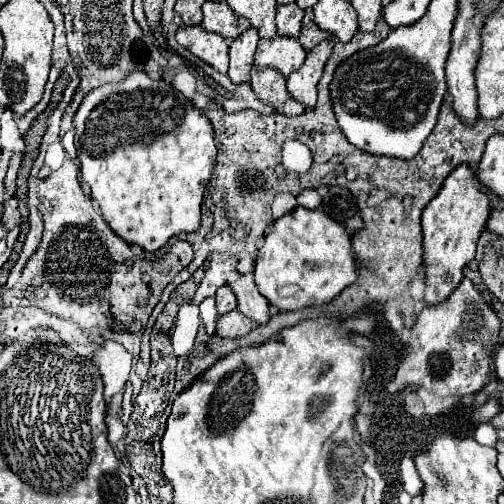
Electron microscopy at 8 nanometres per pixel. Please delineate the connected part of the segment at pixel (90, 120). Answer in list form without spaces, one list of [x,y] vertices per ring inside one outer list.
[[[134,71],[124,81],[88,93],[74,115],[80,173],[90,185],[92,199],[100,205],[104,221],[118,237],[146,251],[158,251],[170,237],[194,233],[200,227],[200,205],[214,169],[216,145],[212,123],[204,111],[192,105],[164,79],[154,81],[144,71]]]

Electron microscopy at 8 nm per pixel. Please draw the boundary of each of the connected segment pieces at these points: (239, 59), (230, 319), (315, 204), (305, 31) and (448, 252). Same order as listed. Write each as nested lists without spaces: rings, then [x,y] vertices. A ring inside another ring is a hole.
[[[250,27],[248,31],[244,31],[236,39],[232,39],[230,67],[228,67],[228,77],[232,79],[232,83],[246,83],[248,81],[258,41],[260,41],[260,37],[254,27]]]
[[[230,311],[218,319],[216,333],[222,337],[234,339],[234,337],[248,335],[248,331],[252,331],[252,327],[254,327],[252,319],[248,319],[246,315],[240,315],[240,311]]]
[[[306,189],[300,195],[296,195],[296,201],[298,201],[298,205],[302,205],[306,209],[318,209],[322,203],[322,197],[314,189]]]
[[[306,9],[304,11],[304,19],[302,19],[302,31],[300,31],[300,43],[302,43],[302,47],[306,49],[306,51],[310,51],[310,49],[314,49],[322,39],[326,39],[326,37],[330,37],[330,33],[326,33],[326,31],[322,31],[316,23],[314,23],[314,13],[312,13],[312,9]]]
[[[470,165],[456,167],[444,181],[438,195],[428,203],[422,215],[424,235],[424,269],[426,269],[426,305],[444,301],[462,281],[462,269],[474,259],[474,245],[478,245],[480,233],[486,229],[492,213],[490,199],[478,179],[478,173]]]

